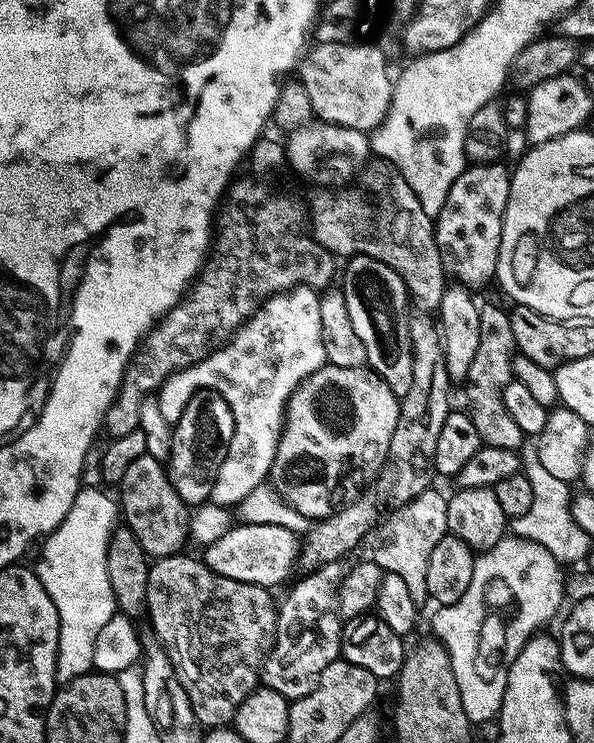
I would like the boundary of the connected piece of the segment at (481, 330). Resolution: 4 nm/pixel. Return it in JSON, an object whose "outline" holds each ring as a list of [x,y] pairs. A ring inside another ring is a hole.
{"outline":[[[480,304],[478,314],[478,351],[474,354],[474,363],[470,365],[470,374],[466,381],[468,388],[468,417],[478,430],[481,444],[502,446],[502,450],[519,450],[523,444],[524,432],[518,430],[514,418],[510,418],[506,410],[506,402],[502,402],[502,394],[506,386],[514,378],[512,374],[512,358],[516,352],[514,330],[510,330],[510,318],[505,309],[496,304]]]}

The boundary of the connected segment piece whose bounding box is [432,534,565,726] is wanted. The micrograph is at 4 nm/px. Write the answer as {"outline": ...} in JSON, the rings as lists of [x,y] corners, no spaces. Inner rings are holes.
{"outline":[[[508,534],[495,546],[476,556],[474,574],[470,578],[470,586],[466,586],[466,594],[462,594],[458,602],[435,609],[432,628],[436,632],[433,633],[450,654],[450,666],[454,670],[454,678],[458,678],[458,694],[462,694],[462,710],[466,710],[466,718],[472,725],[488,724],[491,720],[493,723],[499,717],[502,698],[506,694],[506,678],[514,658],[518,658],[522,646],[526,646],[529,638],[543,629],[540,627],[559,610],[564,600],[563,570],[562,564],[546,547]]]}

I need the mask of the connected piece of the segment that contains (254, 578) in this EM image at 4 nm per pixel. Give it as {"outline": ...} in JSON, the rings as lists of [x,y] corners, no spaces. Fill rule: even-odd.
{"outline":[[[239,523],[229,527],[222,538],[207,545],[203,551],[205,554],[202,554],[202,559],[216,574],[221,574],[222,577],[232,578],[234,581],[250,582],[269,589],[282,583],[289,576],[292,568],[295,569],[299,559],[299,545],[300,540],[297,533],[286,530],[285,527]]]}

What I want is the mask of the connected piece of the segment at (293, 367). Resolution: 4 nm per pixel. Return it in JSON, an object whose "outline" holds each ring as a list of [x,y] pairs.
{"outline":[[[299,286],[276,293],[264,301],[260,309],[240,325],[223,346],[213,348],[211,354],[197,364],[170,374],[155,393],[159,409],[171,426],[182,418],[182,410],[186,410],[196,392],[207,390],[226,398],[236,423],[230,449],[232,480],[221,478],[216,481],[211,503],[225,506],[240,504],[250,490],[269,479],[288,399],[307,376],[326,363],[319,305],[320,292],[314,288]]]}

